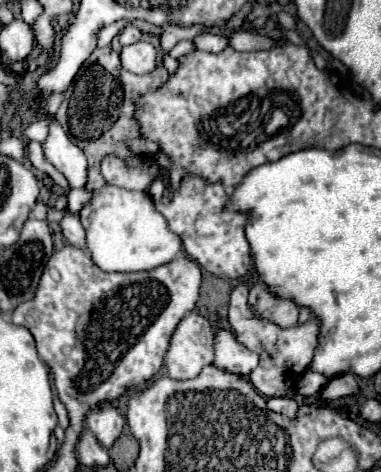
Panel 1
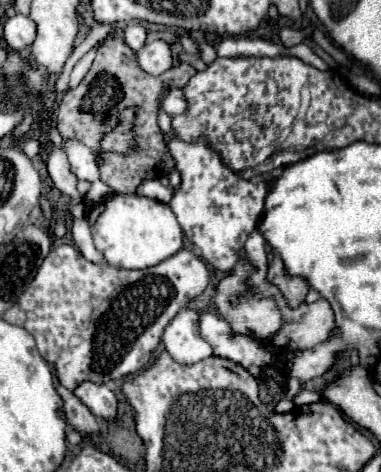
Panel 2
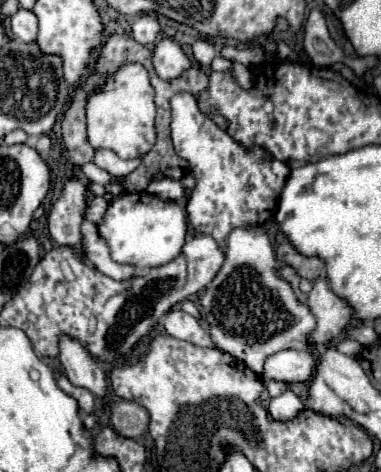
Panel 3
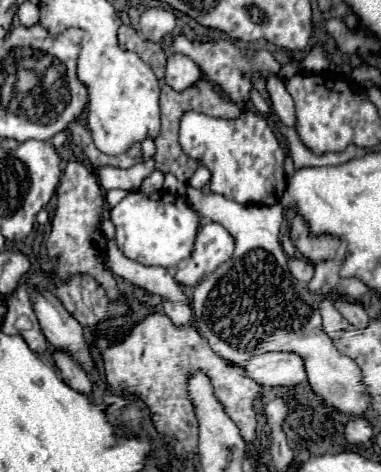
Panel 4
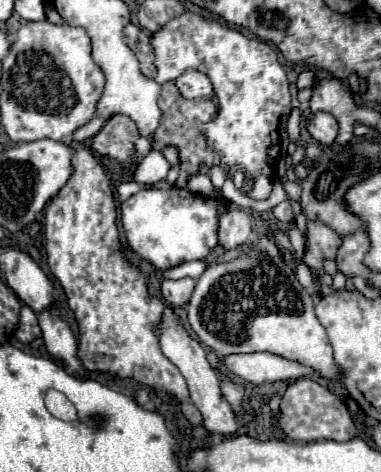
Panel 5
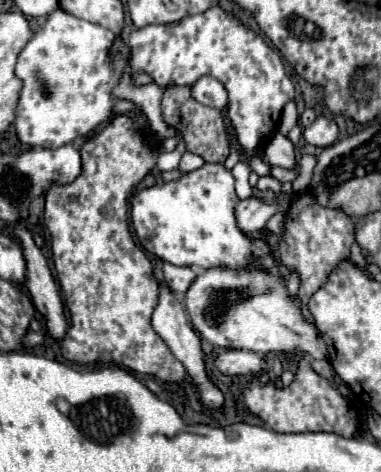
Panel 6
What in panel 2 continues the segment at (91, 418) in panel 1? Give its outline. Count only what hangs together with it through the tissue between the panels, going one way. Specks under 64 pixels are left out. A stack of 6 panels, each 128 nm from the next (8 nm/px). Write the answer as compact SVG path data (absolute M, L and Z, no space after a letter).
M80 382L74 394L80 396L80 400L84 400L84 404L88 404L88 408L92 408L92 412L96 412L98 418L104 418L104 420L116 418L118 402L116 402L114 392L106 384Z

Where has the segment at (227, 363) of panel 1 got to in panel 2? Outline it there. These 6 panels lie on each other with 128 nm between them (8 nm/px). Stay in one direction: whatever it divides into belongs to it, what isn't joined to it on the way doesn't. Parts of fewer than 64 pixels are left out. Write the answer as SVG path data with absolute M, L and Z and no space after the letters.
M200 314L200 334L208 340L208 344L212 344L216 356L224 356L244 368L252 364L268 366L272 360L272 354L262 344L250 340L248 336L230 336L230 326L216 314Z

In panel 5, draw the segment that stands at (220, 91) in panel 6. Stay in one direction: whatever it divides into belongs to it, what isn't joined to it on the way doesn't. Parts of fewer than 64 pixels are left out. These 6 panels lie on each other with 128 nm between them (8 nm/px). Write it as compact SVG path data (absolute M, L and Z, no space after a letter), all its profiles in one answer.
M198 70L184 72L180 76L180 80L176 80L176 86L178 86L180 94L188 100L192 100L192 98L210 98L210 100L214 100L214 96L216 96L210 78L202 72L198 72Z

